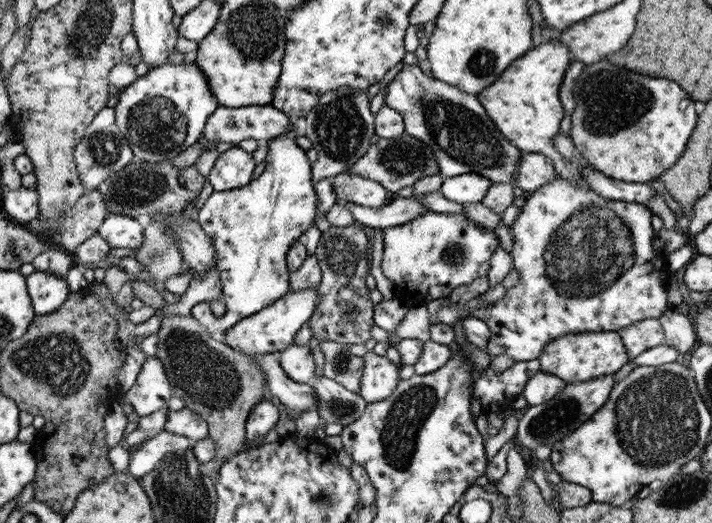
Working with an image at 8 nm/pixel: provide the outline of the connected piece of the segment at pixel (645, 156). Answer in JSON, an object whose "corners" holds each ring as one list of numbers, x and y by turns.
{"corners":[[595,62,584,68,573,88,575,107,571,114,569,136,580,157,610,178,624,182,649,183,668,170,686,150,696,126,696,101,680,86,666,78,640,76,610,62]]}

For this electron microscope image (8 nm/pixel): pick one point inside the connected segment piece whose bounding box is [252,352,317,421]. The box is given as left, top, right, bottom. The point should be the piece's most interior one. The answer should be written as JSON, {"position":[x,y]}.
{"position":[297,397]}

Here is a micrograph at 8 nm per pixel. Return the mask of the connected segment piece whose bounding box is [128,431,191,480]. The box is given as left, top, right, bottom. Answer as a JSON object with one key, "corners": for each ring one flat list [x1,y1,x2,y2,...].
{"corners":[[161,432,141,444,140,449,131,454,129,474,137,479,145,477,148,472,159,467,161,462,174,451,184,453,191,446,189,439,168,432]]}

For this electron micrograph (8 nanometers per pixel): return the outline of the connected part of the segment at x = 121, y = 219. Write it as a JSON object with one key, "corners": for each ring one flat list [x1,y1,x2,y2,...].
{"corners":[[108,215,97,233,112,248,130,248,142,246,144,221,130,216]]}

